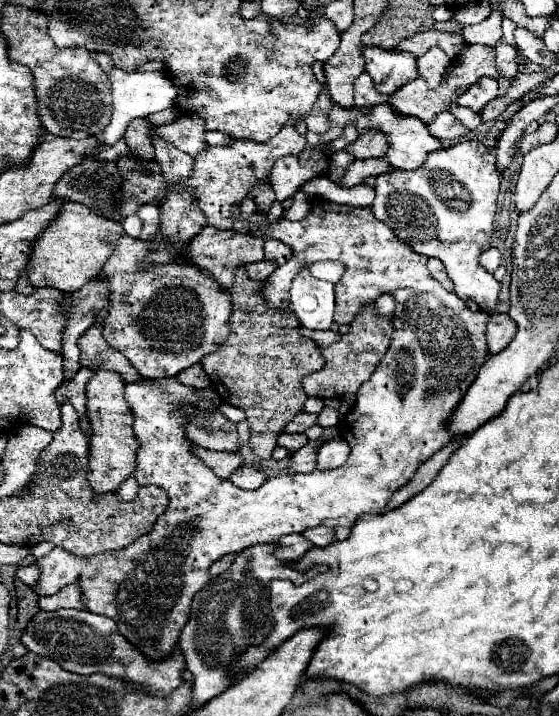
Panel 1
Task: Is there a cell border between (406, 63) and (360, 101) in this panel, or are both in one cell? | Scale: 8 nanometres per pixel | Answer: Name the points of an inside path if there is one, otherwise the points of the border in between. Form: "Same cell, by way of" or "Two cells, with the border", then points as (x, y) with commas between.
Two cells, with the border (365, 73), (371, 76), (373, 82), (375, 83), (375, 88), (379, 92), (382, 92), (383, 94), (392, 95)

